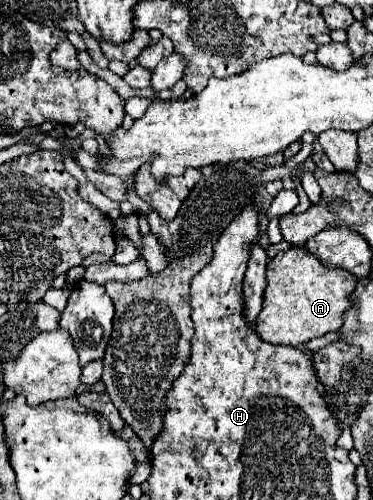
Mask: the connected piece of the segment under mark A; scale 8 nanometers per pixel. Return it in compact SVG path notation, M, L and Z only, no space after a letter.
M291 247L287 251L281 251L273 261L267 263L267 289L263 295L263 309L257 315L255 329L261 337L265 337L267 343L303 347L313 337L321 337L329 331L341 329L343 315L349 309L349 305L353 305L351 295L355 291L355 285L357 285L357 277L353 277L353 273L341 267L329 267L321 263L319 257L315 257L303 247Z

